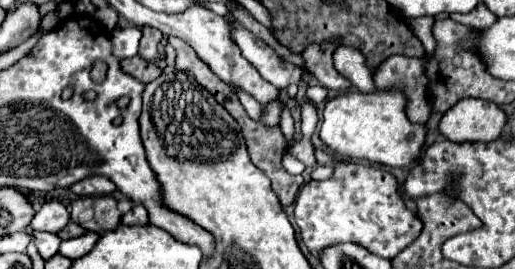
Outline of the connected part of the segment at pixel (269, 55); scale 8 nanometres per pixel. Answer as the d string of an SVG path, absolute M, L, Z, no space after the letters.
M229 16L231 24L233 24L233 38L237 42L237 46L241 48L241 54L257 68L257 72L271 82L273 86L277 86L279 90L287 88L289 84L299 84L303 70L291 62L285 62L283 58L279 58L273 48L269 48L263 40L259 40L257 36L253 36L249 30L245 30L239 22L235 22Z

